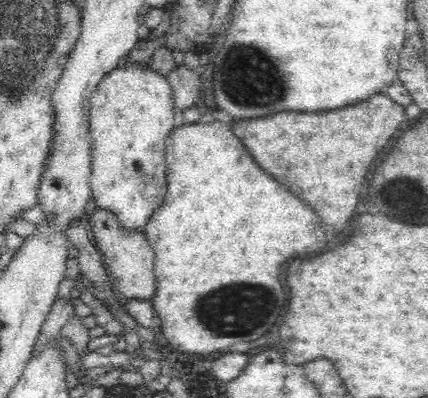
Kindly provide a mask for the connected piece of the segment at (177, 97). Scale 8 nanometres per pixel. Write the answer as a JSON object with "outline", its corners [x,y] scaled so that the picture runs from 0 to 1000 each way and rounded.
{"outline":[[[430,161],[411,163],[390,191],[388,204],[402,221],[404,271],[409,274],[409,319],[432,312],[425,284],[456,264],[467,234],[463,176],[437,173]]]}

